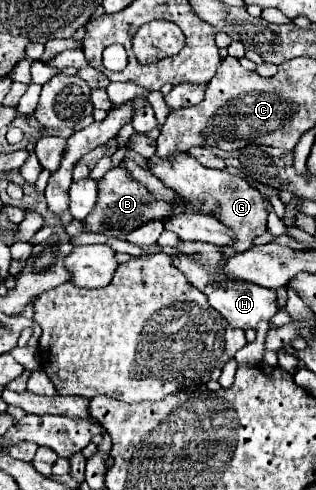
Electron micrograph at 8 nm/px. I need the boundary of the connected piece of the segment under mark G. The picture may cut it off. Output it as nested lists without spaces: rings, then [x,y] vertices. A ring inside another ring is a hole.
[[[186,152],[172,154],[170,158],[160,158],[160,156],[154,154],[148,160],[148,168],[156,178],[160,178],[178,196],[184,196],[184,198],[206,198],[206,194],[214,194],[214,198],[218,198],[218,214],[216,214],[216,218],[236,234],[234,250],[238,250],[238,252],[248,250],[252,246],[252,240],[256,236],[260,236],[262,232],[266,232],[268,206],[266,206],[262,194],[256,188],[252,188],[244,178],[234,176],[228,170],[204,168],[198,160],[194,160]]]

